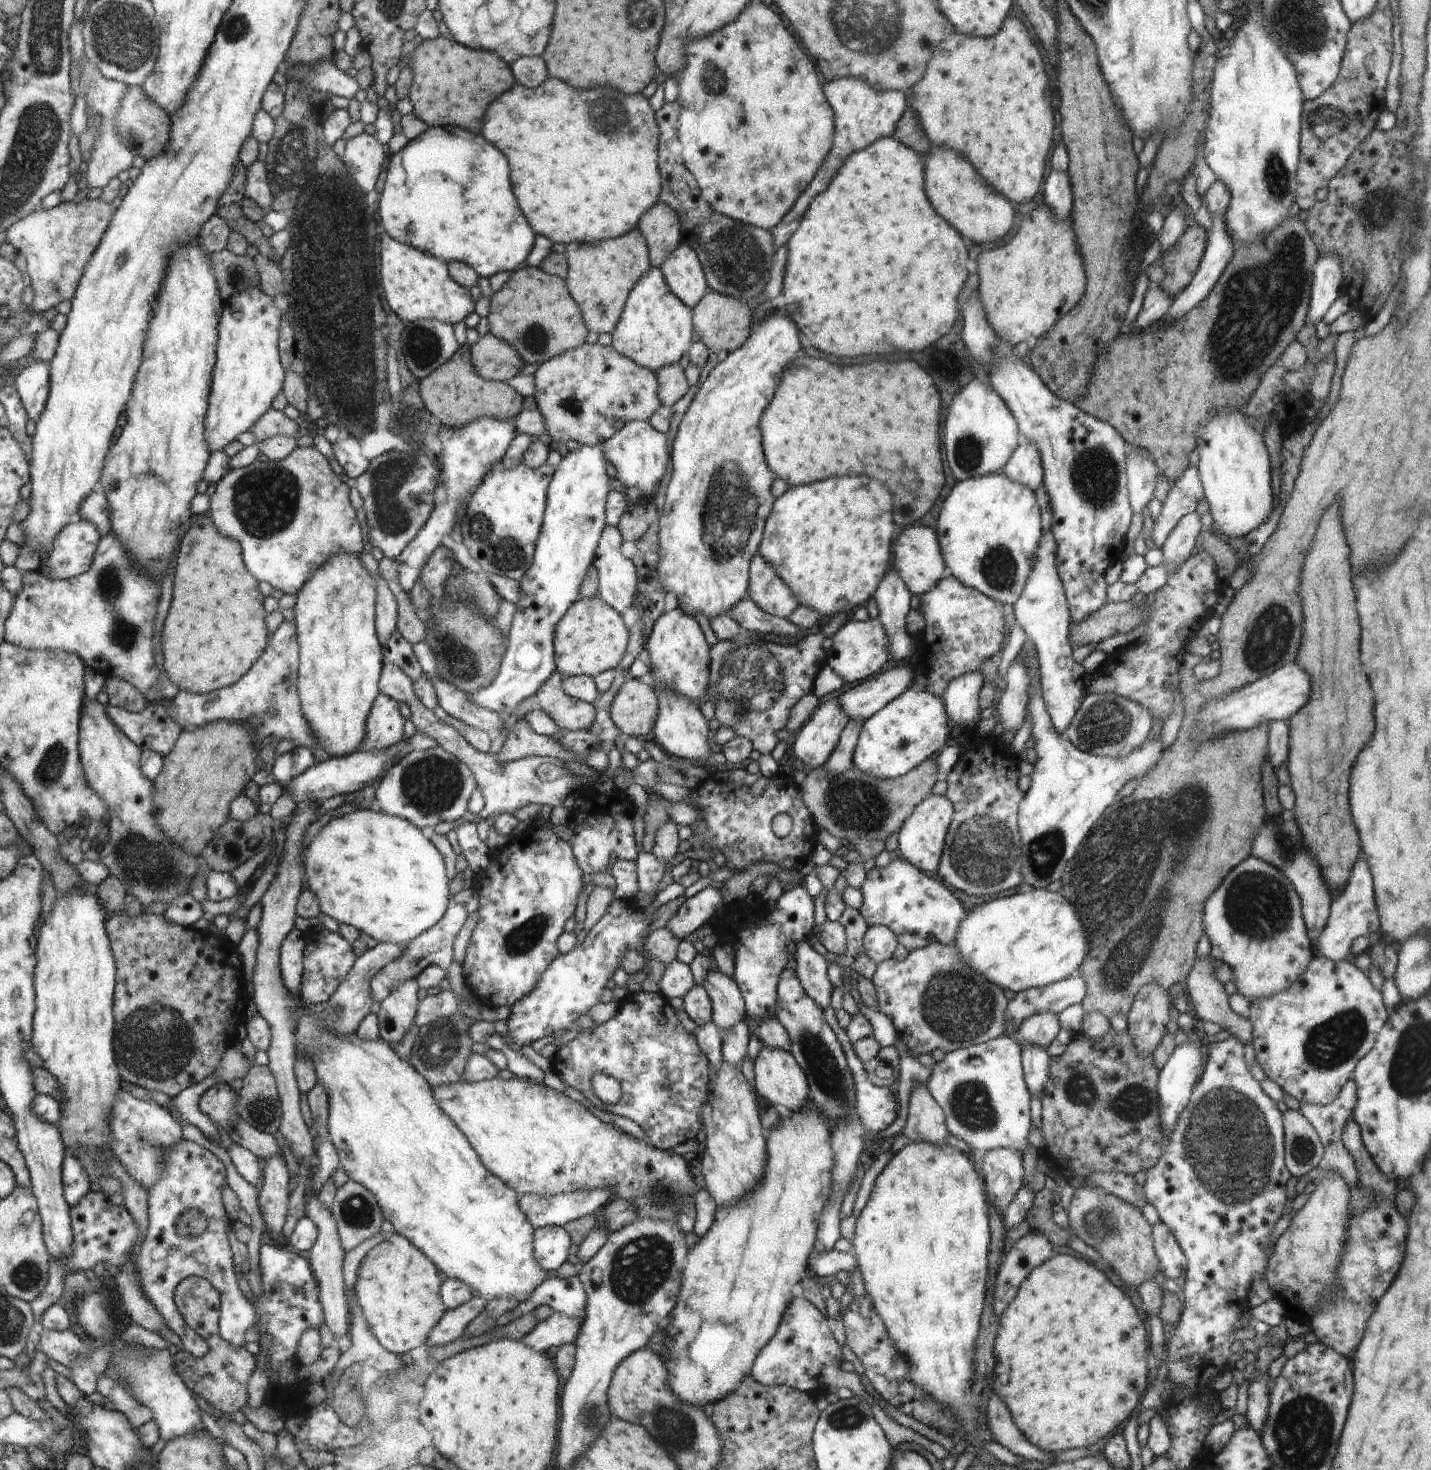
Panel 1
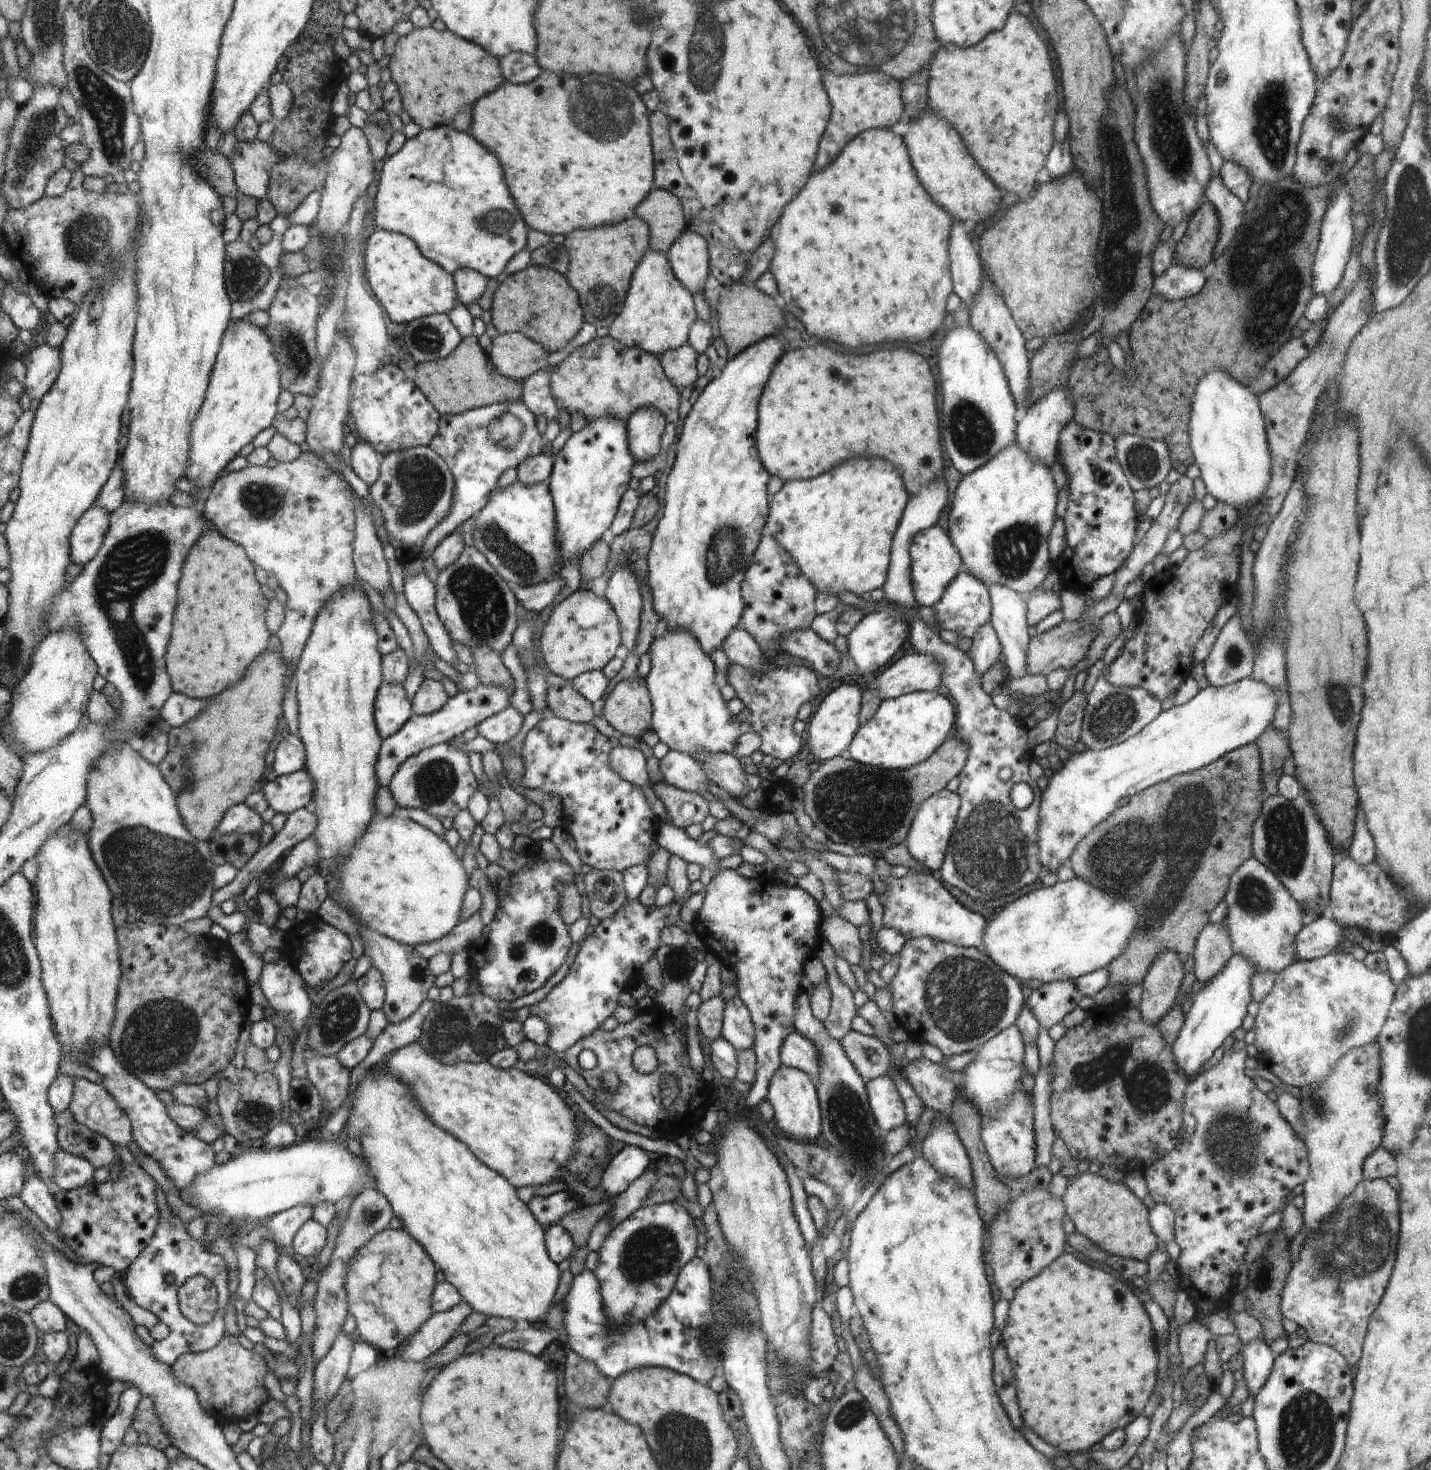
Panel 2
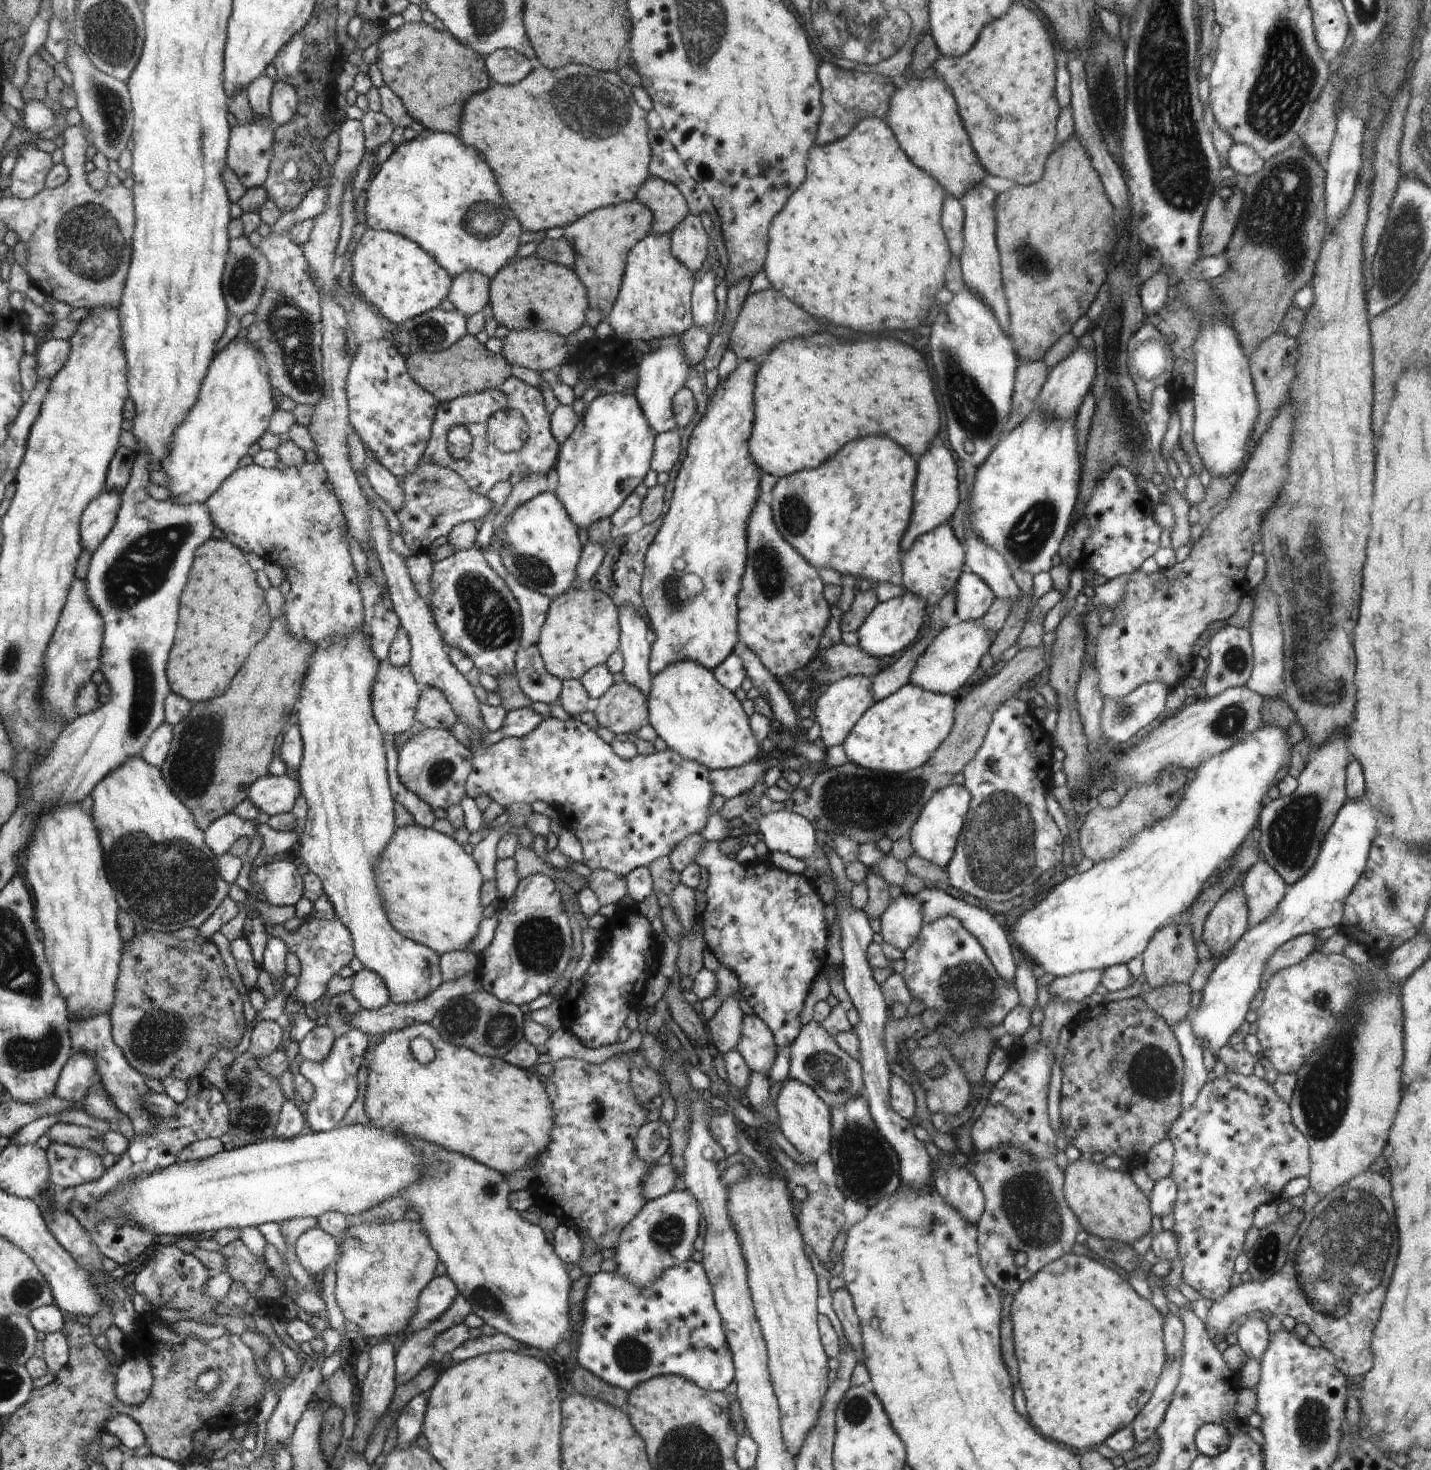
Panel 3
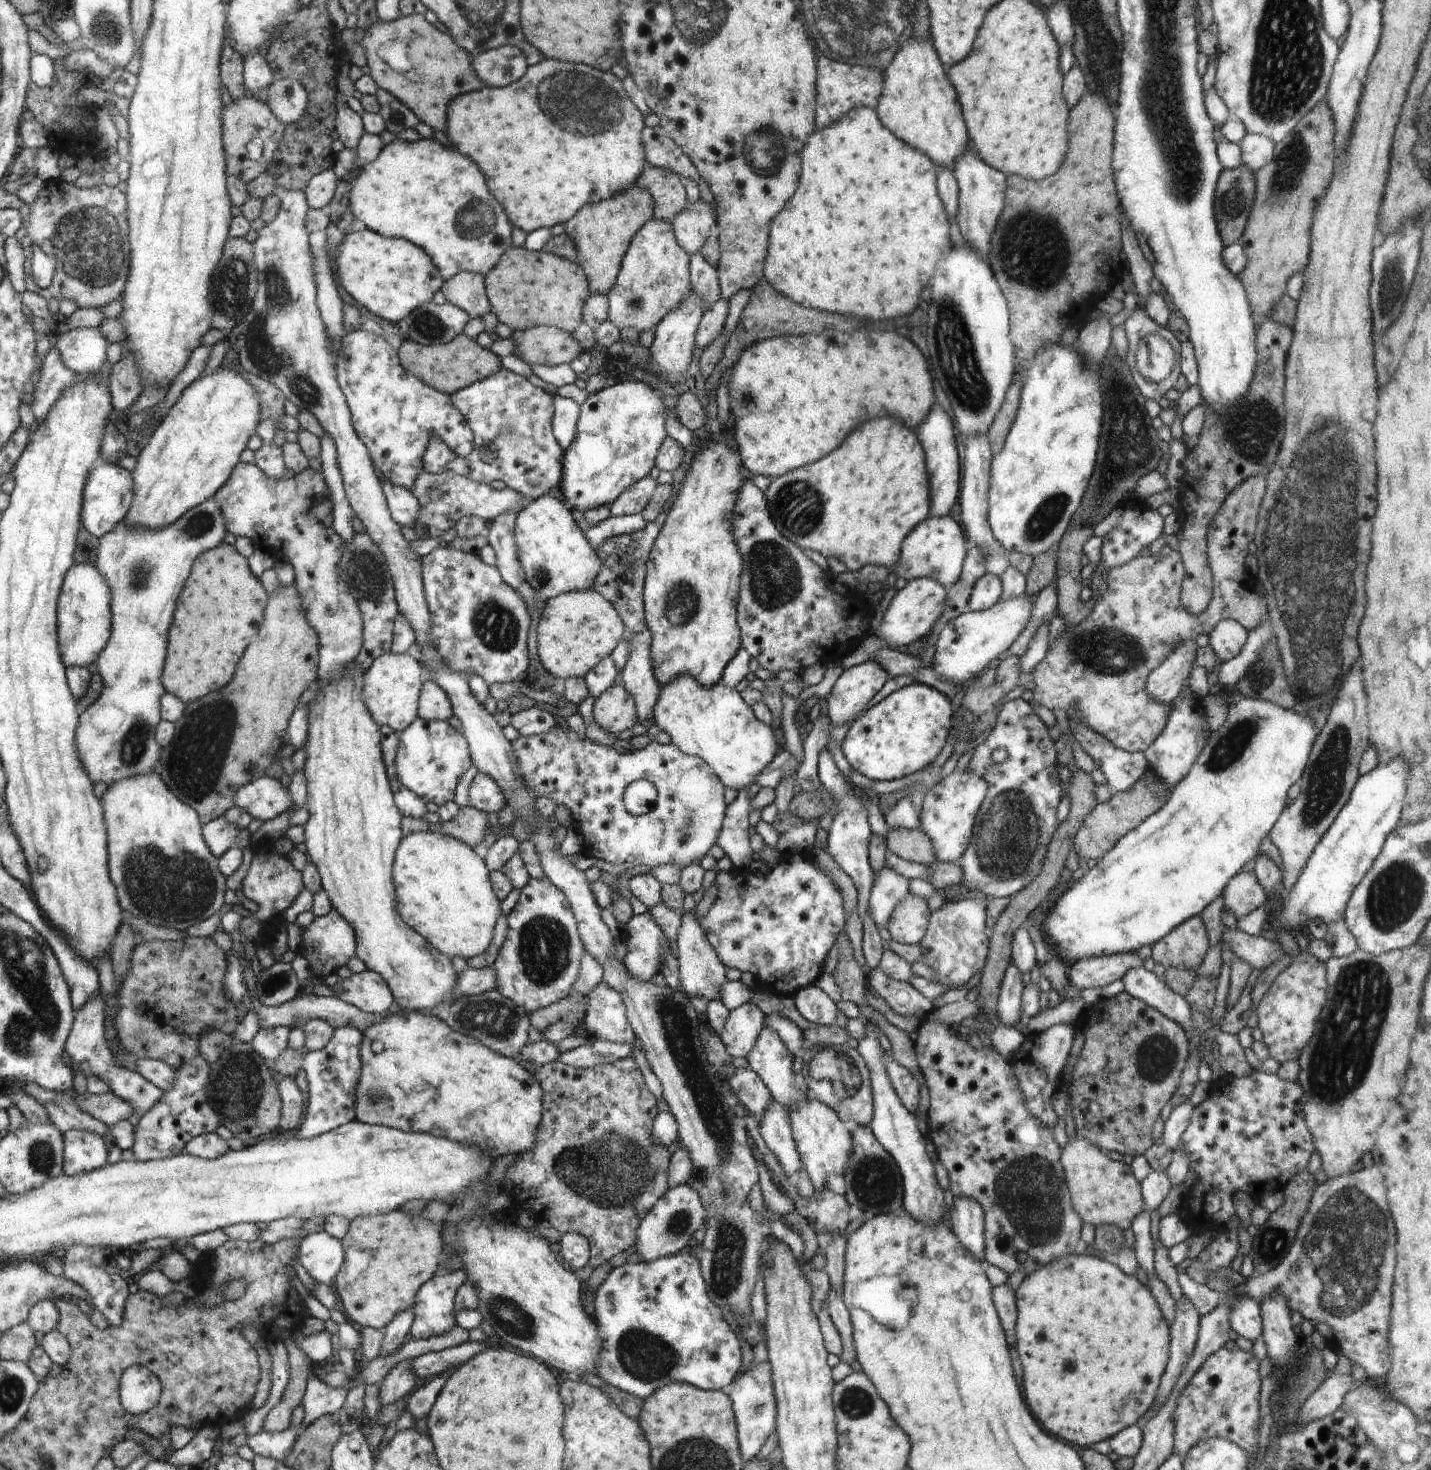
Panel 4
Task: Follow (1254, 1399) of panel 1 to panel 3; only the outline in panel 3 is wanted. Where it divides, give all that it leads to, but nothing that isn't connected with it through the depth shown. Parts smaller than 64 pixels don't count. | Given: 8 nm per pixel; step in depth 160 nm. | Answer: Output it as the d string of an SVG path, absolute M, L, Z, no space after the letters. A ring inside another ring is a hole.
M1247 1318L1235 1335L1238 1338L1237 1345L1244 1351L1244 1354L1247 1354L1247 1358L1252 1358L1261 1364L1264 1351L1269 1345L1270 1334L1266 1322L1262 1318Z

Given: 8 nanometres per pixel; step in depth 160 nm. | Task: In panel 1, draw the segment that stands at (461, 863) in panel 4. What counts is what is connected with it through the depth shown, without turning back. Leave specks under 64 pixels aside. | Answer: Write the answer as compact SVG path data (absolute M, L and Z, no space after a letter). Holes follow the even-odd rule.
M376 809L356 810L331 819L305 846L303 872L308 888L316 895L322 914L338 923L356 927L379 943L406 945L432 928L447 912L446 859L434 843L407 819Z

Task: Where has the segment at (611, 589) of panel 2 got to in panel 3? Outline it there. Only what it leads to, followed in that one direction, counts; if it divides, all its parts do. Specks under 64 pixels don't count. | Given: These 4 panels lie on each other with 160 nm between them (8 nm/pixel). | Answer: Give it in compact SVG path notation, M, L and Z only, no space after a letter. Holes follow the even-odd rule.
M630 605L619 607L621 630L619 651L623 656L625 681L632 683L649 695L652 675L649 671L651 644L648 643L648 628L637 610Z

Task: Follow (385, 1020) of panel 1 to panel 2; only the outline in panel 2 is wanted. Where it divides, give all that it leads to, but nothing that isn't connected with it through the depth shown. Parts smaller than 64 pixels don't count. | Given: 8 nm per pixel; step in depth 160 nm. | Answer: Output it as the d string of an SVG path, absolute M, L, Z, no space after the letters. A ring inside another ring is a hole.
M355 915L351 917L359 926L363 943L365 944L364 952L367 952L372 958L372 967L378 968L383 976L386 986L386 1000L381 1006L384 1012L387 1024L395 1025L399 1022L406 1021L412 1017L418 1010L419 1006L427 1000L428 990L435 984L435 976L432 976L429 969L429 962L422 958L413 946L400 944L378 931L364 927Z

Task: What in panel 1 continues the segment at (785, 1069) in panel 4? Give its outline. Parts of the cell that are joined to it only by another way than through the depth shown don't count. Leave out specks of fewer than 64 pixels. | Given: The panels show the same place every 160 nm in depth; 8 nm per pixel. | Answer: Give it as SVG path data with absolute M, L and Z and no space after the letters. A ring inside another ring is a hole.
M710 969L703 982L704 990L711 997L714 1016L711 1018L721 1033L731 1029L746 1016L746 1000L734 978L719 969Z

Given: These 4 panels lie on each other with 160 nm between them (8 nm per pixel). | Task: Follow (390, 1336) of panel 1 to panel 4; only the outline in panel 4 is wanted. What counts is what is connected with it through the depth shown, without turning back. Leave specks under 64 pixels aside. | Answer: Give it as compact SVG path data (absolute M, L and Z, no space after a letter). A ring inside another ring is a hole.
M402 1209L383 1215L356 1217L349 1223L350 1230L341 1240L345 1257L335 1278L336 1290L343 1304L341 1310L347 1318L352 1318L363 1327L386 1328L397 1314L413 1308L418 1288L434 1276L444 1250L440 1230L434 1228L432 1221L419 1215L406 1214Z

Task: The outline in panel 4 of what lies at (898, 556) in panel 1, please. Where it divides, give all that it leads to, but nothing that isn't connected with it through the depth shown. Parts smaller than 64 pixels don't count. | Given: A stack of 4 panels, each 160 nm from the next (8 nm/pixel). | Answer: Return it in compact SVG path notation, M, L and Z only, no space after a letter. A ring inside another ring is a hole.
M950 515L927 517L904 540L899 562L892 568L893 577L908 581L929 578L949 588L961 577L964 556L966 556L966 542L964 542L962 528L952 520Z

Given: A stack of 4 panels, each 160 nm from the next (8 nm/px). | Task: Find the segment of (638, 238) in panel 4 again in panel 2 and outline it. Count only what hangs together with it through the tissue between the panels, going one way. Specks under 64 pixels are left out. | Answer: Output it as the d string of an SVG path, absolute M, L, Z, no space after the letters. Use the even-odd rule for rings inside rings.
M649 250L635 268L623 309L609 326L608 336L627 347L636 347L660 358L667 351L686 345L688 330L692 330L694 320L696 310L690 291L675 277L667 257Z

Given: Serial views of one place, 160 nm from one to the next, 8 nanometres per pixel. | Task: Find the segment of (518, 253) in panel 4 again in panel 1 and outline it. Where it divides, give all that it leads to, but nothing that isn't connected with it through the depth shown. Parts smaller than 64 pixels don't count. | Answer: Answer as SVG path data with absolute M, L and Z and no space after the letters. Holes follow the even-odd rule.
M521 267L515 273L509 274L508 282L491 296L491 307L487 317L490 324L489 332L515 348L526 365L541 365L567 350L578 349L579 346L588 344L588 325L583 321L582 308L575 302L575 298L572 298L567 278L549 275L540 267Z

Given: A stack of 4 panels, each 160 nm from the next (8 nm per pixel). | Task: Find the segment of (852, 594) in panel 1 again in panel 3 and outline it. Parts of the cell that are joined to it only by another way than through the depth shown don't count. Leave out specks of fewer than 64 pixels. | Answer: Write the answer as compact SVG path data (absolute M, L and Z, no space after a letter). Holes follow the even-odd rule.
M876 436L862 438L860 442L848 442L840 448L840 454L824 466L778 478L771 490L771 513L775 525L779 533L816 569L832 568L842 575L852 576L864 586L876 586L879 582L902 586L900 541L912 514L916 466L916 460L890 438Z

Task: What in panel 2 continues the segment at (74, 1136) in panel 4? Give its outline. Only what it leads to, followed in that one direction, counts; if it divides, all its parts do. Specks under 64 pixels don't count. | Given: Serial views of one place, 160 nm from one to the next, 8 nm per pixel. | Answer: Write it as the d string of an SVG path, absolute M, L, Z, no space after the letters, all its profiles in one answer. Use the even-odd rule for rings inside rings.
M60 1149L57 1161L59 1162L59 1170L55 1182L58 1183L61 1190L73 1191L90 1185L96 1180L98 1169L87 1158Z

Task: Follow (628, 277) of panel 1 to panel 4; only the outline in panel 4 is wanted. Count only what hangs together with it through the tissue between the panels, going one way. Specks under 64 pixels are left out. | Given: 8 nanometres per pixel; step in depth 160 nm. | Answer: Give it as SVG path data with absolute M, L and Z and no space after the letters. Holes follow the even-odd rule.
M636 185L612 198L582 206L570 221L565 222L565 233L577 248L575 262L586 271L592 293L608 293L616 285L630 241L648 221L654 220L654 208L652 195Z

